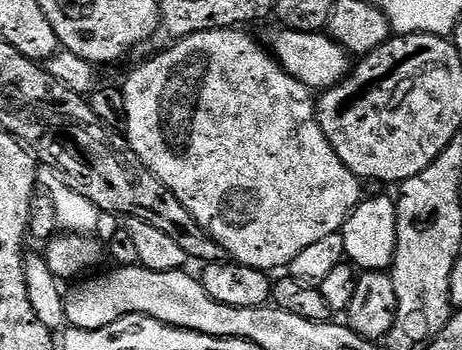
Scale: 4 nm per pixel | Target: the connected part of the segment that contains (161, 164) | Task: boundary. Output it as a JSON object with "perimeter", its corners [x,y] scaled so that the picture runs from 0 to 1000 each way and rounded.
{"perimeter":[[[526,80],[504,86],[455,86],[433,97],[411,97],[407,109],[390,109],[355,154],[338,160],[329,177],[301,189],[275,223],[275,237],[264,237],[262,254],[271,274],[271,320],[275,343],[275,406],[284,429],[303,451],[307,471],[400,583],[400,594],[413,609],[413,623],[426,629],[437,657],[457,671],[468,691],[506,746],[522,760],[556,766],[593,777],[610,766],[628,763],[634,740],[669,697],[686,697],[701,674],[721,674],[736,666],[751,623],[773,594],[788,563],[781,534],[781,511],[747,469],[712,411],[703,377],[695,377],[695,354],[682,331],[684,283],[677,260],[660,240],[652,240],[634,217],[626,217],[604,186],[602,174],[584,151],[578,154],[535,100]]]}

